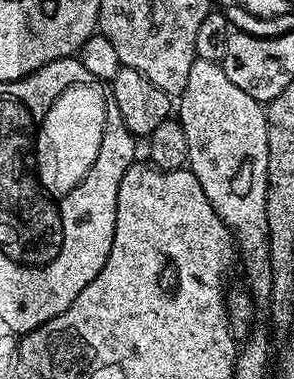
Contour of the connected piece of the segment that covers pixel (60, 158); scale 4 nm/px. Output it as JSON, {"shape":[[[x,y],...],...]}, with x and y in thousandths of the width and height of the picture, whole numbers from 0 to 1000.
{"shape":[[[330,208],[303,232],[241,232],[228,237],[180,280],[160,311],[160,364],[173,385],[153,385],[146,401],[133,401],[133,433],[139,433],[139,470],[160,496],[187,507],[214,507],[235,496],[262,464],[313,467],[330,417],[371,338],[371,301],[357,285],[357,261],[371,256],[357,235],[357,216]]]}

